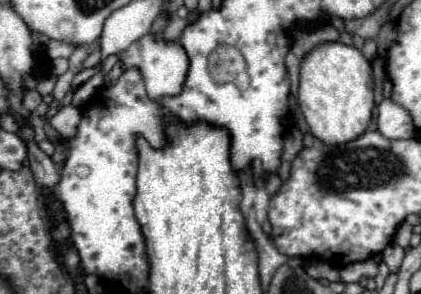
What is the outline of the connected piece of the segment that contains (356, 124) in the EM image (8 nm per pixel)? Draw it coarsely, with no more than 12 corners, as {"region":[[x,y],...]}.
{"region":[[344,43],[304,57],[298,103],[326,145],[360,137],[372,67]]}

